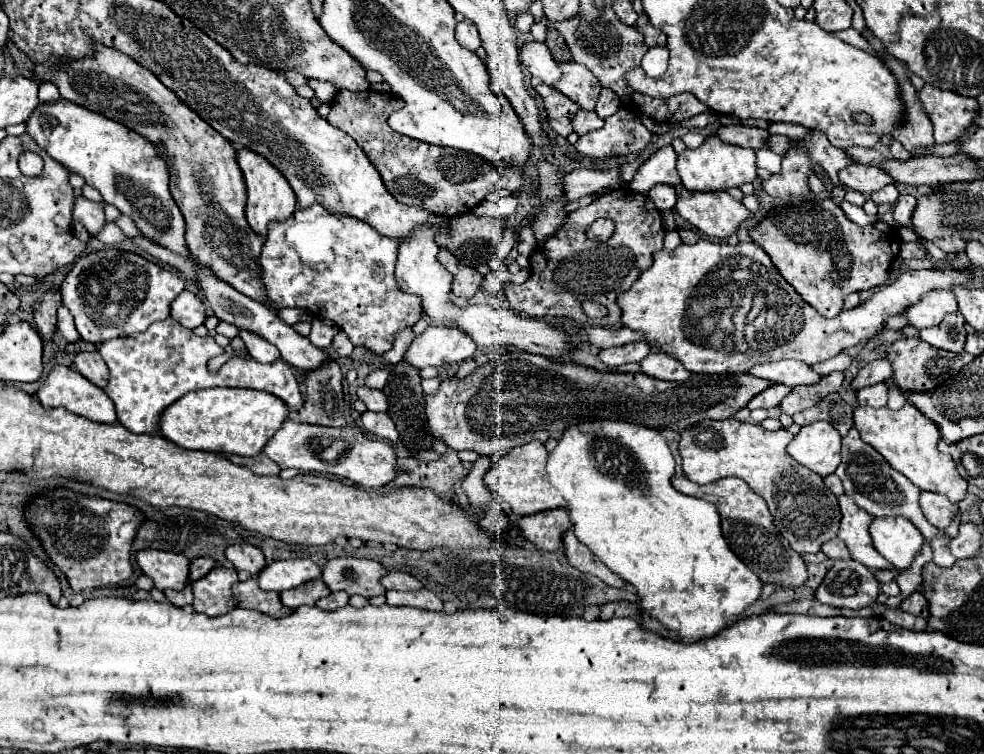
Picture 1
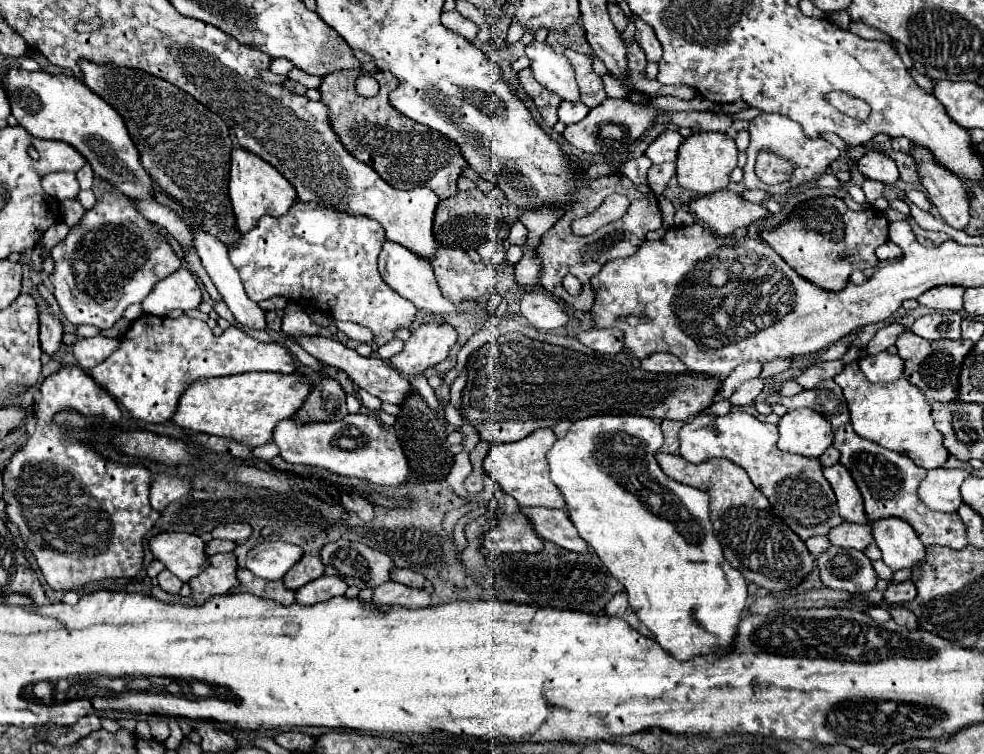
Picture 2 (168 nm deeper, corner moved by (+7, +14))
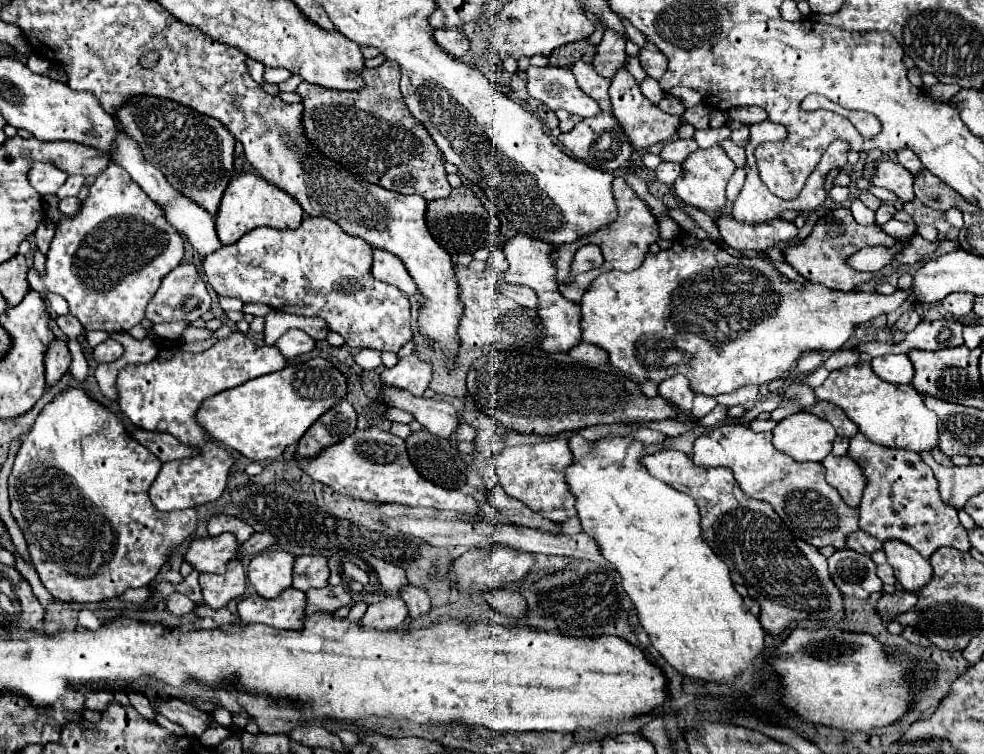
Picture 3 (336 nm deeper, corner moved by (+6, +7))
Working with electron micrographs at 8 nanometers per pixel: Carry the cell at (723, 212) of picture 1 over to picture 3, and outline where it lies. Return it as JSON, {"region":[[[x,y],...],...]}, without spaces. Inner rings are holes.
{"region":[[[724,215],[716,223],[724,243],[738,251],[766,251],[778,241],[790,241],[798,235],[796,225],[784,219],[764,225],[740,225],[734,217]]]}

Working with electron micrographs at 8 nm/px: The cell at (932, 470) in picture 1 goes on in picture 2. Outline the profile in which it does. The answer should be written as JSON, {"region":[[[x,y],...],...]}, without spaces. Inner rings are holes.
{"region":[[[845,366],[845,370],[833,380],[843,388],[851,412],[853,430],[861,438],[873,440],[883,448],[905,454],[925,470],[945,468],[949,452],[943,446],[943,436],[933,426],[929,402],[923,398],[921,390],[915,390],[915,386],[911,386],[911,382],[907,382],[905,378],[897,378],[889,384],[871,386],[871,382],[863,378],[863,372],[857,366]]]}

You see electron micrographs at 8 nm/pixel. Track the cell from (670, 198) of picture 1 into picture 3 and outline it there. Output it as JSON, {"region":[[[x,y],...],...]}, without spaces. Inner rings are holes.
{"region":[[[662,161],[658,167],[656,167],[656,175],[662,183],[666,185],[672,185],[674,179],[680,175],[682,171],[682,165],[680,163],[672,163],[672,161]]]}

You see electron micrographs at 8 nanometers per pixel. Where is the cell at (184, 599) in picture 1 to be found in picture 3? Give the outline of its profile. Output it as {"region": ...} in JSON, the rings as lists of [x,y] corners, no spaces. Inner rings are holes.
{"region":[[[170,593],[166,597],[166,609],[174,615],[174,617],[182,617],[186,613],[190,613],[194,609],[194,601],[190,601],[186,595],[182,593]]]}

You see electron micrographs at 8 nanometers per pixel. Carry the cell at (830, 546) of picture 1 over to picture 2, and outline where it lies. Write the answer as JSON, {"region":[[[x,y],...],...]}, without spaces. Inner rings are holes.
{"region":[[[839,524],[835,528],[829,530],[829,540],[831,544],[835,546],[841,546],[841,548],[855,548],[855,550],[865,550],[873,538],[871,538],[871,526],[865,524]]]}

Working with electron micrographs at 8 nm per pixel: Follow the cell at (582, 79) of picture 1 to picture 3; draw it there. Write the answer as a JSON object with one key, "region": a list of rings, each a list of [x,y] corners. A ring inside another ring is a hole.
{"region":[[[576,61],[576,65],[572,67],[572,73],[578,81],[578,87],[594,97],[604,109],[610,109],[610,97],[608,97],[608,87],[610,87],[610,79],[600,77],[588,63],[584,61]]]}

